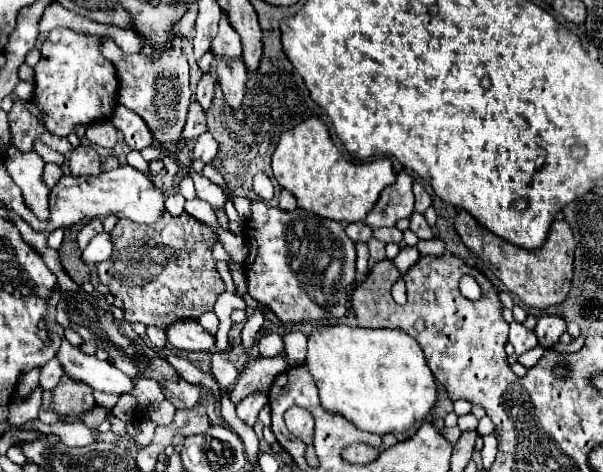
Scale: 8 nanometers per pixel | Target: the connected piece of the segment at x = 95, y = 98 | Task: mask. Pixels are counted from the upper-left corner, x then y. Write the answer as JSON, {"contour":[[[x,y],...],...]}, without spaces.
{"contour":[[[54,28],[42,42],[42,60],[34,66],[32,106],[50,134],[68,136],[76,126],[90,126],[110,120],[118,106],[118,74],[110,60],[102,56],[104,36]]]}

